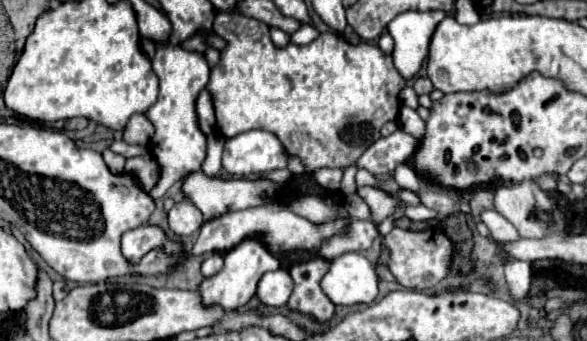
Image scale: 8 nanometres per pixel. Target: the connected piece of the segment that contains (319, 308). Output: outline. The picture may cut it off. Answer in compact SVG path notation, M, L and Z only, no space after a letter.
M322 258L294 266L290 270L290 276L294 280L294 292L288 300L288 308L306 312L320 322L332 318L334 304L320 288L320 280L326 272L328 272L328 262Z

